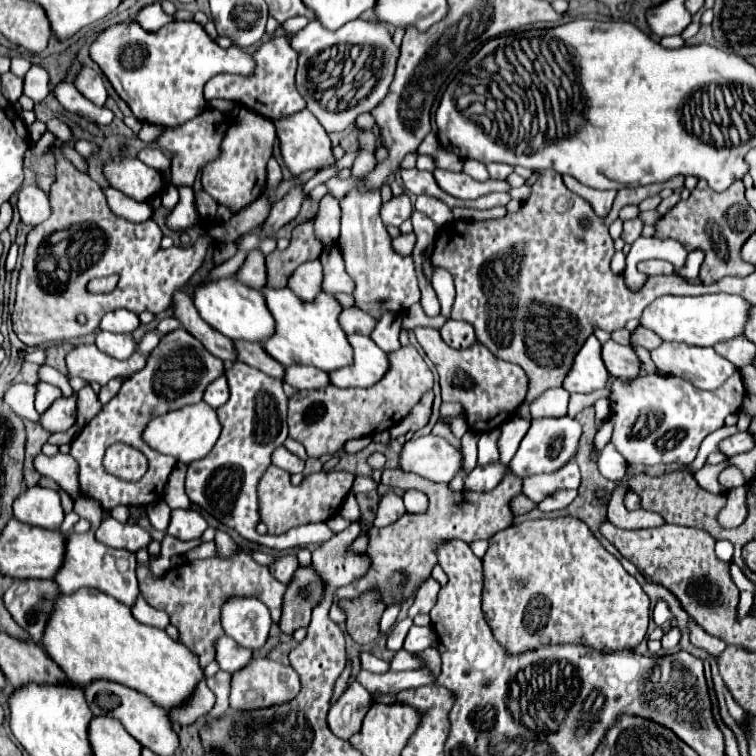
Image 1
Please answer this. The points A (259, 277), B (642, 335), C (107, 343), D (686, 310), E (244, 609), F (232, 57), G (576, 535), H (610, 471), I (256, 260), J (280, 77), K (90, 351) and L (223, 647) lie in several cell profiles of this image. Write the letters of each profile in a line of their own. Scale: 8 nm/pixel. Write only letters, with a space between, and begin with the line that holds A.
A I
B
C
D
E
F
G
H
J
K
L

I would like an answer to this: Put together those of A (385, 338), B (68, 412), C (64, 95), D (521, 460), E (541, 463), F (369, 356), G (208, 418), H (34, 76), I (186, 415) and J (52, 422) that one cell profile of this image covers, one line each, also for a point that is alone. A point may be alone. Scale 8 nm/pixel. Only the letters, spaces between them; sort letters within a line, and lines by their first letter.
A
B J
C
D E
F
G I
H

